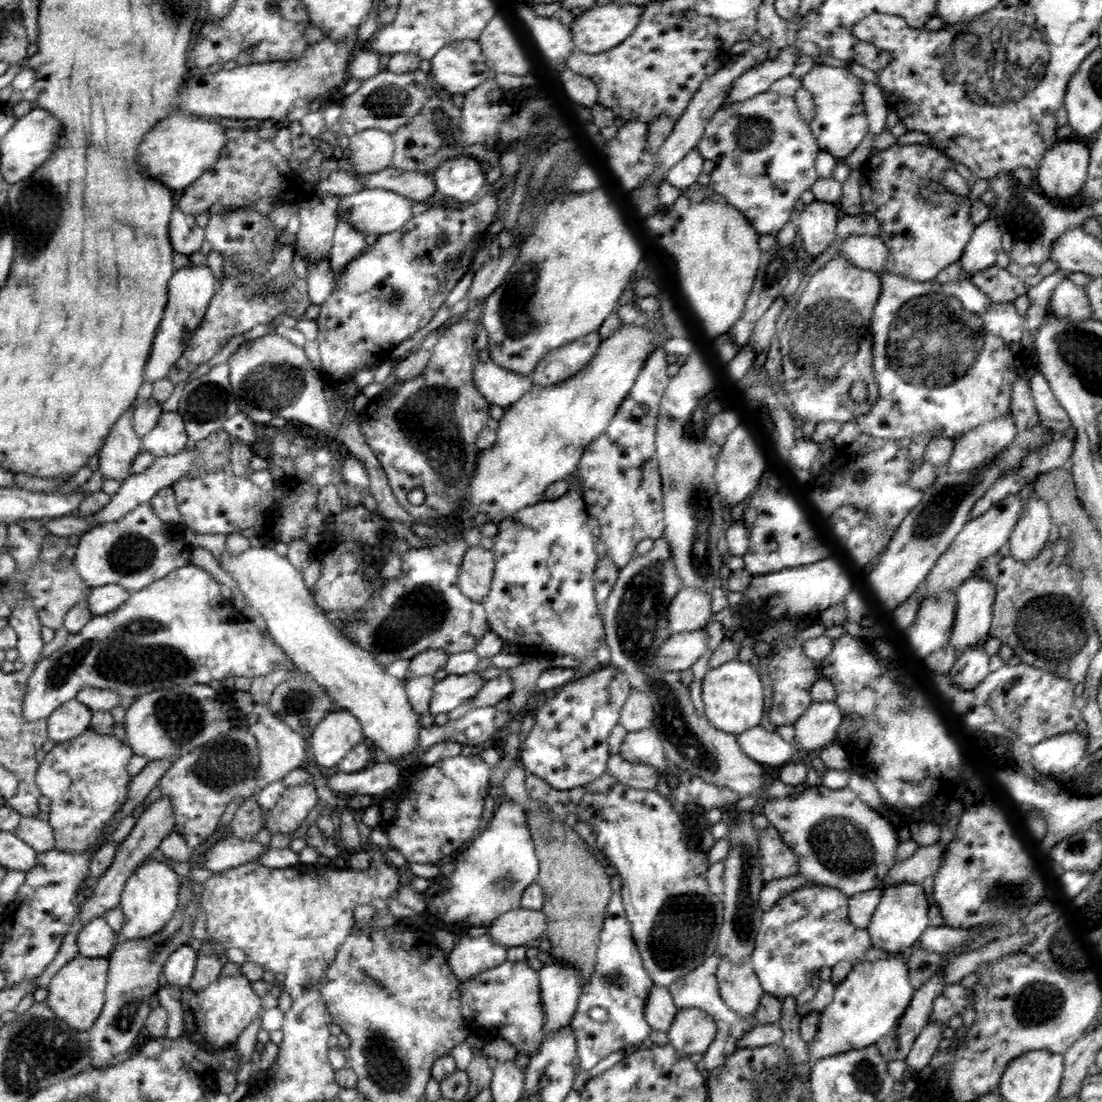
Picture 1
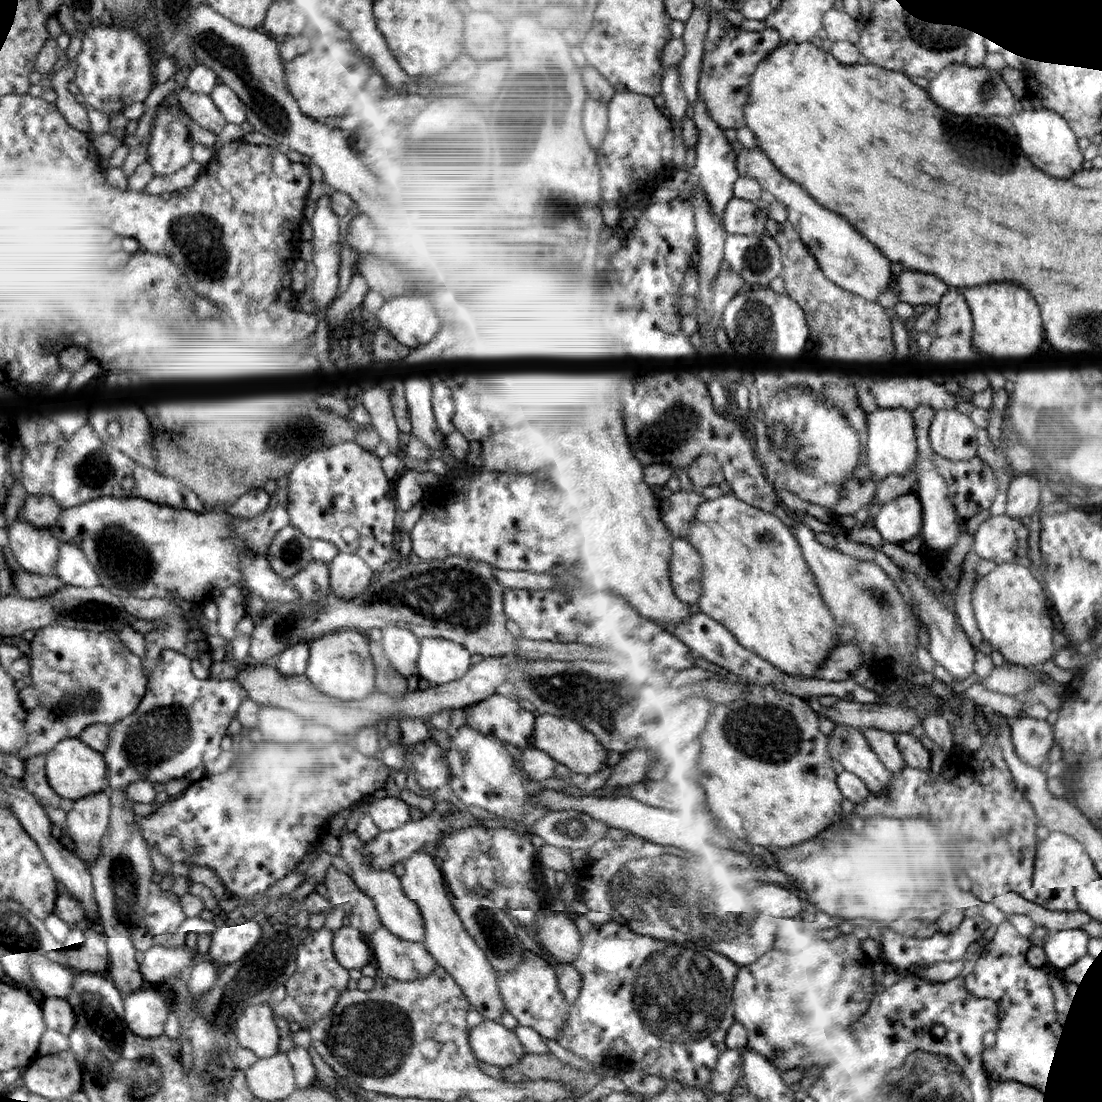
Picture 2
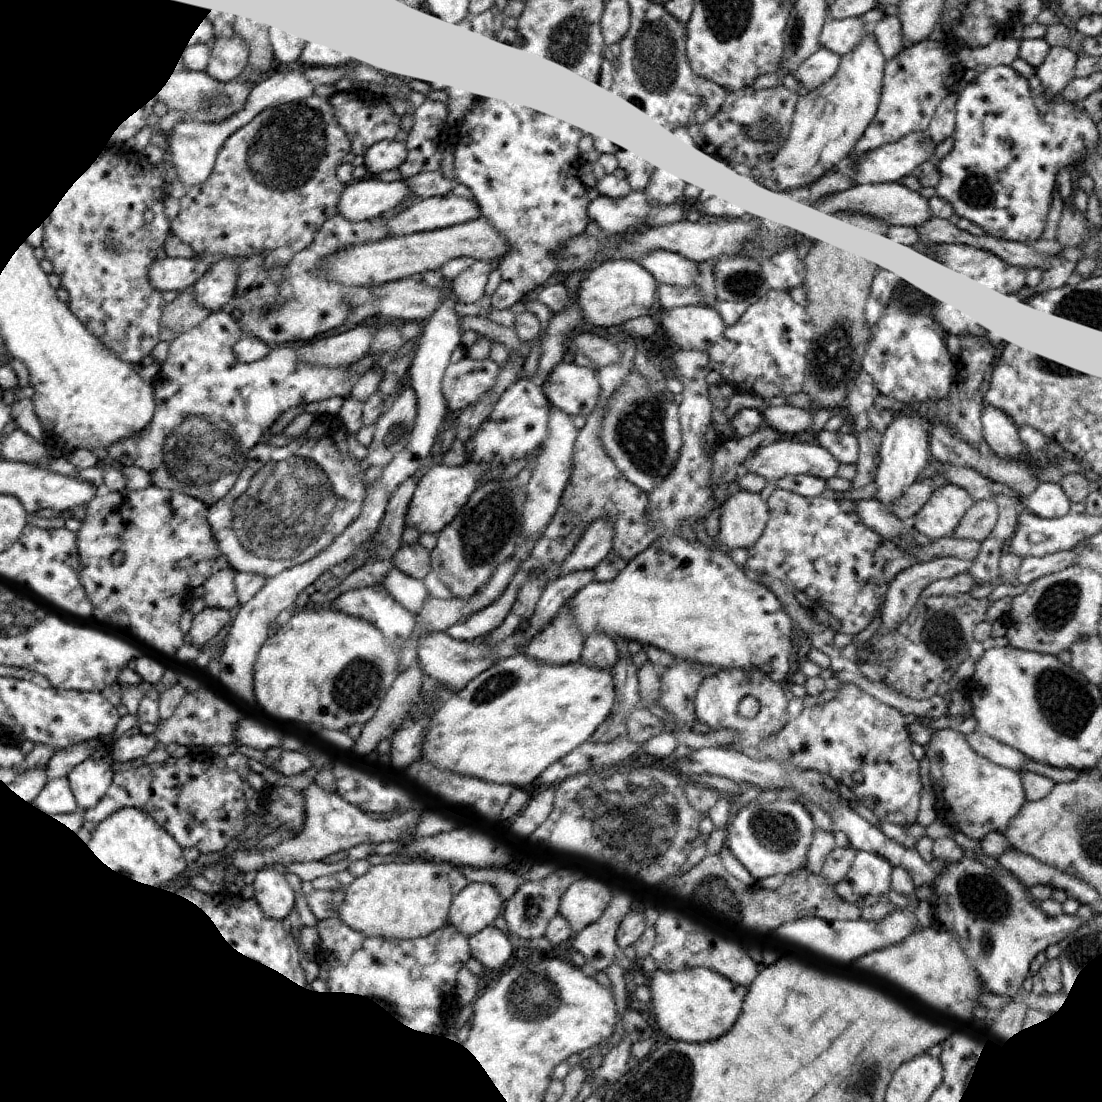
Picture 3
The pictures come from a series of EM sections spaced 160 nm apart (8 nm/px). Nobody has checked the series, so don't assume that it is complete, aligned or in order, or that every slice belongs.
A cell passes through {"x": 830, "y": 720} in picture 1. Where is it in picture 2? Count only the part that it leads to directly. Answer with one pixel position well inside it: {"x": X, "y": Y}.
{"x": 277, "y": 725}

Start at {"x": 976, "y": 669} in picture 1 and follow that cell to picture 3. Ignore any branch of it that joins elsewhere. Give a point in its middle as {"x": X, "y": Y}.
{"x": 386, "y": 155}

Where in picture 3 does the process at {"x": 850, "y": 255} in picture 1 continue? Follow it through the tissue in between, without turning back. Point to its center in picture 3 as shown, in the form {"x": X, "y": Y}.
{"x": 221, "y": 592}

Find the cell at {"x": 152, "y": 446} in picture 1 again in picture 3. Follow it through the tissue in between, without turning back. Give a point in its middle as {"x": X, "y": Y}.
{"x": 866, "y": 873}

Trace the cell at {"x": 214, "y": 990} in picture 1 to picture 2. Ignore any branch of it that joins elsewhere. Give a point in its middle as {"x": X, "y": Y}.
{"x": 170, "y": 146}

